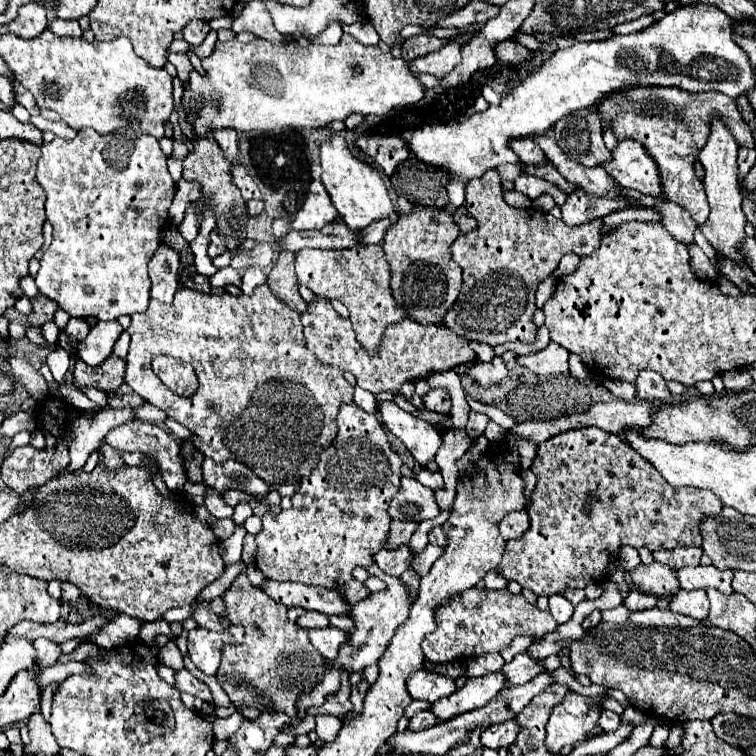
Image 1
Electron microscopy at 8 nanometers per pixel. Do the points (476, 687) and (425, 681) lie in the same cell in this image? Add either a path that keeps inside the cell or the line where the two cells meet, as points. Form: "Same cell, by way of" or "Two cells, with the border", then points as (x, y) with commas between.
Two cells, with the border (432, 705), (434, 703), (437, 703), (437, 700), (445, 699), (447, 696), (450, 696), (451, 694), (453, 694), (453, 692), (456, 692), (456, 690)

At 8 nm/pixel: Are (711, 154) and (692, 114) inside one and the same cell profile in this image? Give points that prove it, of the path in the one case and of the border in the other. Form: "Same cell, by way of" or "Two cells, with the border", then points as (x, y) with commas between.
Two cells, with the border (698, 159), (699, 152), (705, 147), (708, 140), (711, 118), (714, 115), (722, 118), (722, 123), (729, 127), (733, 136), (738, 140), (740, 147)

